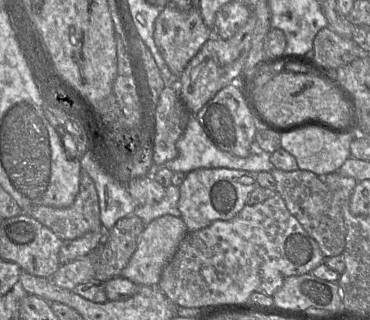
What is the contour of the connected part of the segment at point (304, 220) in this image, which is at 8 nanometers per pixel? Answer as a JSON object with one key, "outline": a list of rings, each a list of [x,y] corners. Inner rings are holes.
{"outline":[[[273,168],[270,173],[276,181],[276,193],[285,201],[290,214],[317,242],[323,256],[330,258],[341,255],[345,249],[347,228],[341,207],[323,179],[311,171],[301,169],[283,171]]]}

